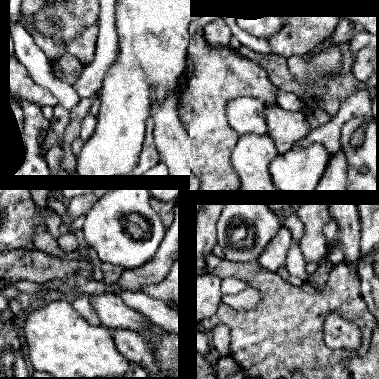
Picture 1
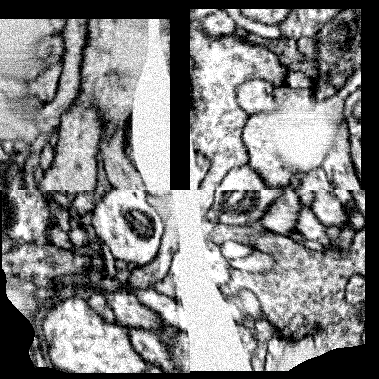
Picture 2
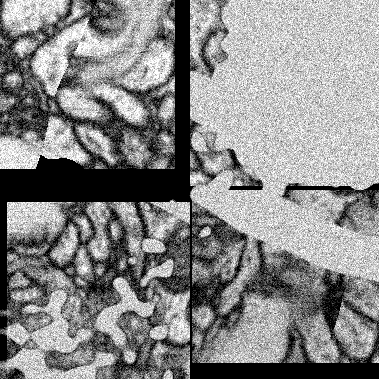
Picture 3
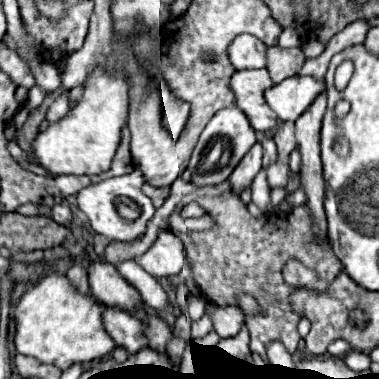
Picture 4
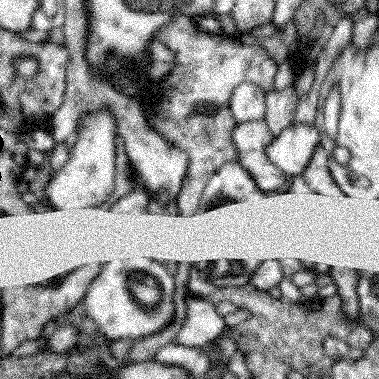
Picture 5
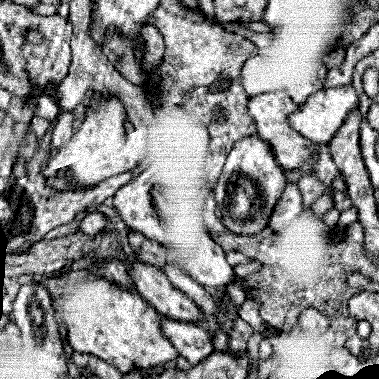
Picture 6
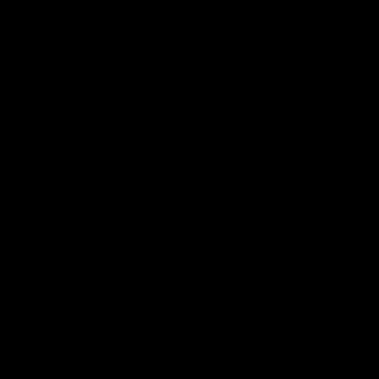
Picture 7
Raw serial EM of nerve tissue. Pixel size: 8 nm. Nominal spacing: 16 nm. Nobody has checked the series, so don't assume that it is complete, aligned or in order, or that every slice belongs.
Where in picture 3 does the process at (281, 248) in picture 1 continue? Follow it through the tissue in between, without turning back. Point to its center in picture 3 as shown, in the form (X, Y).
(62, 253)

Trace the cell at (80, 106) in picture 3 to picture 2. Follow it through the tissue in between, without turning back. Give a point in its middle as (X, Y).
(131, 314)

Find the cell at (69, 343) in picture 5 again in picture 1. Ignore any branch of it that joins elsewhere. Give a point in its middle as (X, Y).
(68, 243)

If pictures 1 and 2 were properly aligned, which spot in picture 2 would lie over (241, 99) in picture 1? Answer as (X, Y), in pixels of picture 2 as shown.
(249, 82)

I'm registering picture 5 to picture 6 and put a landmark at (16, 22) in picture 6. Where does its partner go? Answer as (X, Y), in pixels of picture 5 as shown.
(9, 51)

